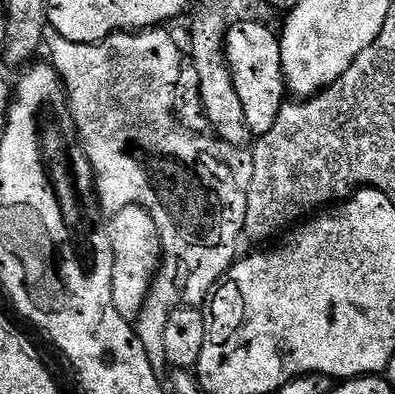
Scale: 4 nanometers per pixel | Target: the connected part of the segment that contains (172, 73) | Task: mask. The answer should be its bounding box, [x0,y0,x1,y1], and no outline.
[42,27,254,375]

